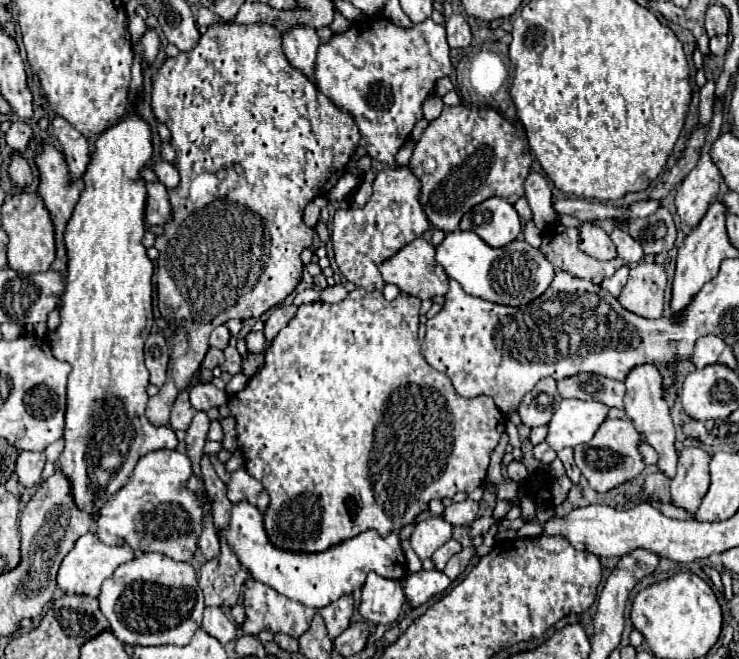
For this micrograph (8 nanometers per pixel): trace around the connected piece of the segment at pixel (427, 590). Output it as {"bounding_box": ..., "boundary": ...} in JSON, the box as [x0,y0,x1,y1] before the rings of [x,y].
{"bounding_box":[403,568,451,608],"boundary":[[[433,568],[433,570],[419,570],[411,574],[411,578],[407,578],[407,582],[403,584],[403,590],[409,598],[409,604],[417,608],[419,604],[427,602],[431,596],[443,592],[449,584],[451,584],[449,576]]]}

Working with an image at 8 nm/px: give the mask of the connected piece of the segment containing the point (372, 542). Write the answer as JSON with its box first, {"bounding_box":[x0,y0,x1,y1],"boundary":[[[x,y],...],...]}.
{"bounding_box":[223,500,407,608],"boundary":[[[247,500],[231,504],[229,526],[223,530],[223,536],[237,556],[241,568],[249,572],[251,578],[271,586],[291,600],[299,600],[301,604],[313,608],[323,608],[343,594],[351,594],[355,588],[361,588],[371,570],[375,570],[379,576],[397,580],[405,578],[407,574],[405,556],[395,532],[383,538],[375,530],[367,530],[351,540],[343,540],[343,544],[335,544],[335,548],[327,548],[327,552],[287,552],[271,544],[263,528],[263,512]]]}

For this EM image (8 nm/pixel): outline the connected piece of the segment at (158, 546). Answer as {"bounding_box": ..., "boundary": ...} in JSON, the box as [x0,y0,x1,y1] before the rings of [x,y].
{"bounding_box":[95,448,211,562],"boundary":[[[161,448],[145,454],[137,462],[129,482],[119,492],[115,492],[115,496],[111,496],[111,500],[101,510],[97,518],[97,532],[95,532],[99,540],[107,546],[129,546],[135,552],[161,552],[173,560],[189,562],[195,556],[199,544],[199,532],[203,532],[203,516],[205,516],[203,500],[211,504],[207,490],[197,490],[197,492],[187,490],[187,482],[191,474],[193,474],[191,460],[185,452]]]}

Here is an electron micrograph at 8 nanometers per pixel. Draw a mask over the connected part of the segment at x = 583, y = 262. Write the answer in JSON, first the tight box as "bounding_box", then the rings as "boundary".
{"bounding_box":[541,224,625,284],"boundary":[[[551,224],[549,232],[543,236],[541,250],[553,262],[557,270],[571,272],[577,278],[589,280],[593,284],[601,284],[605,278],[611,278],[617,268],[625,262],[615,258],[611,262],[599,262],[579,250],[579,230],[565,228],[561,224]]]}

